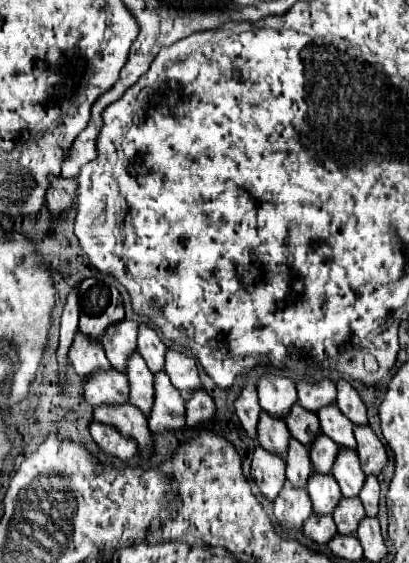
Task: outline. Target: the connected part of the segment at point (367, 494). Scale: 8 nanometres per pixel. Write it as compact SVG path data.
M377 477L365 479L363 489L359 493L359 499L363 501L367 515L377 515L377 505L379 505L379 481L377 481Z

